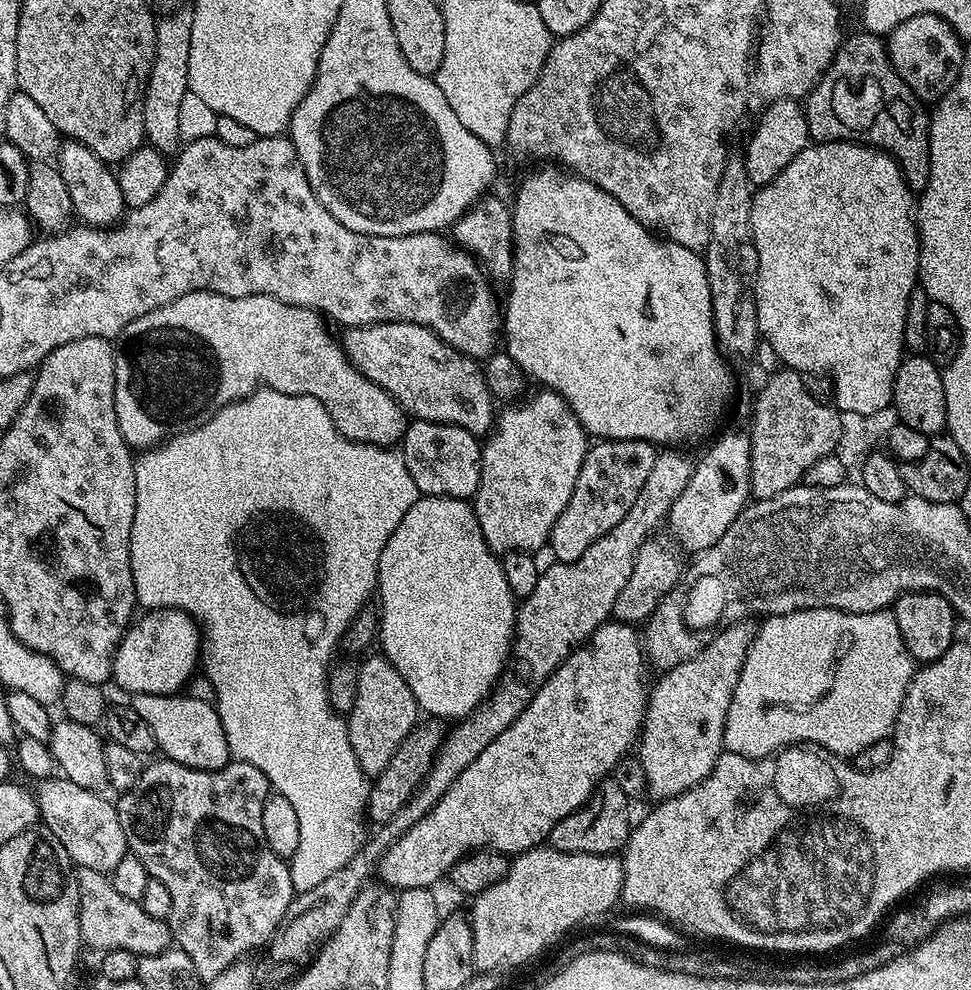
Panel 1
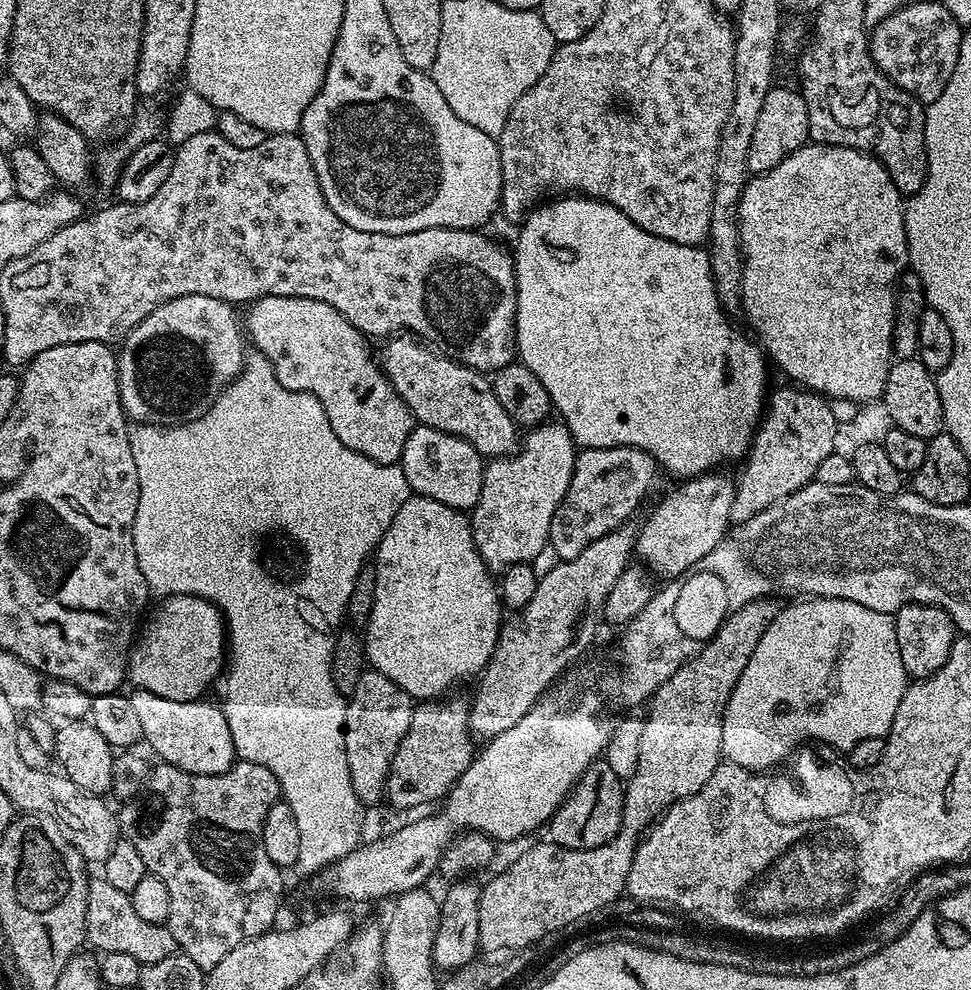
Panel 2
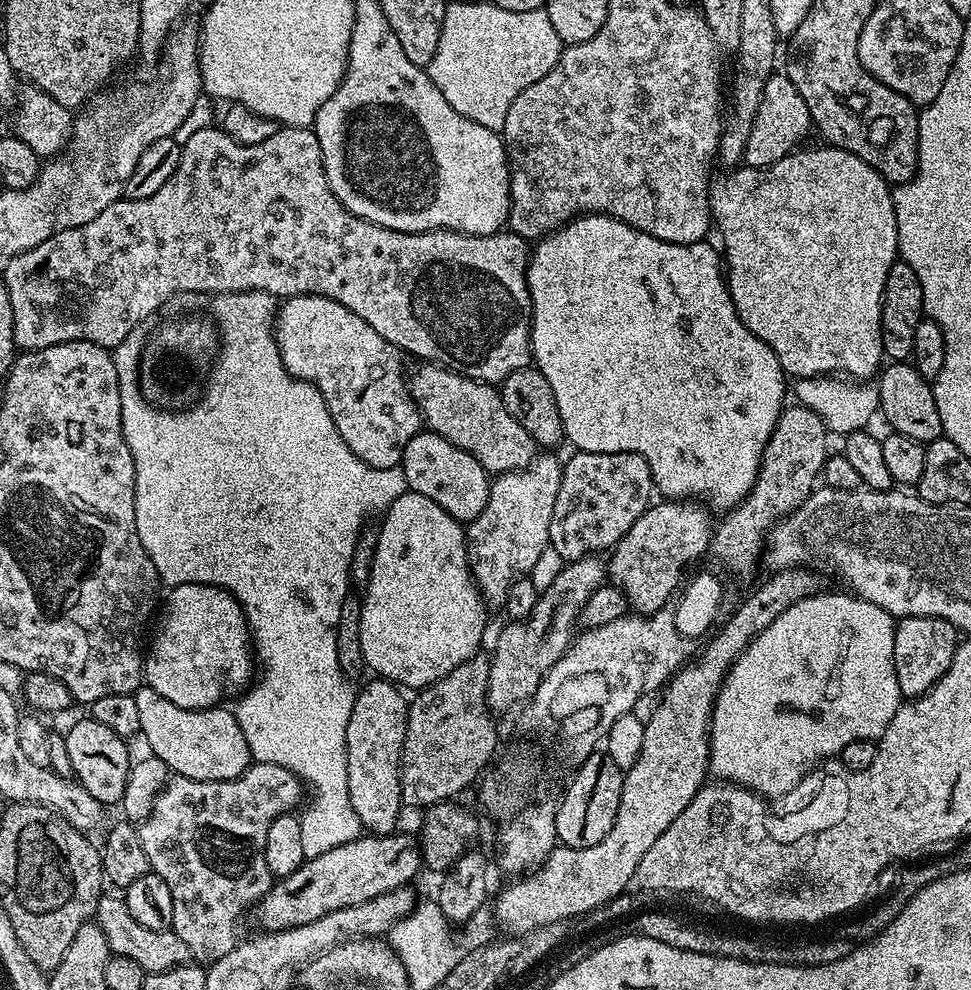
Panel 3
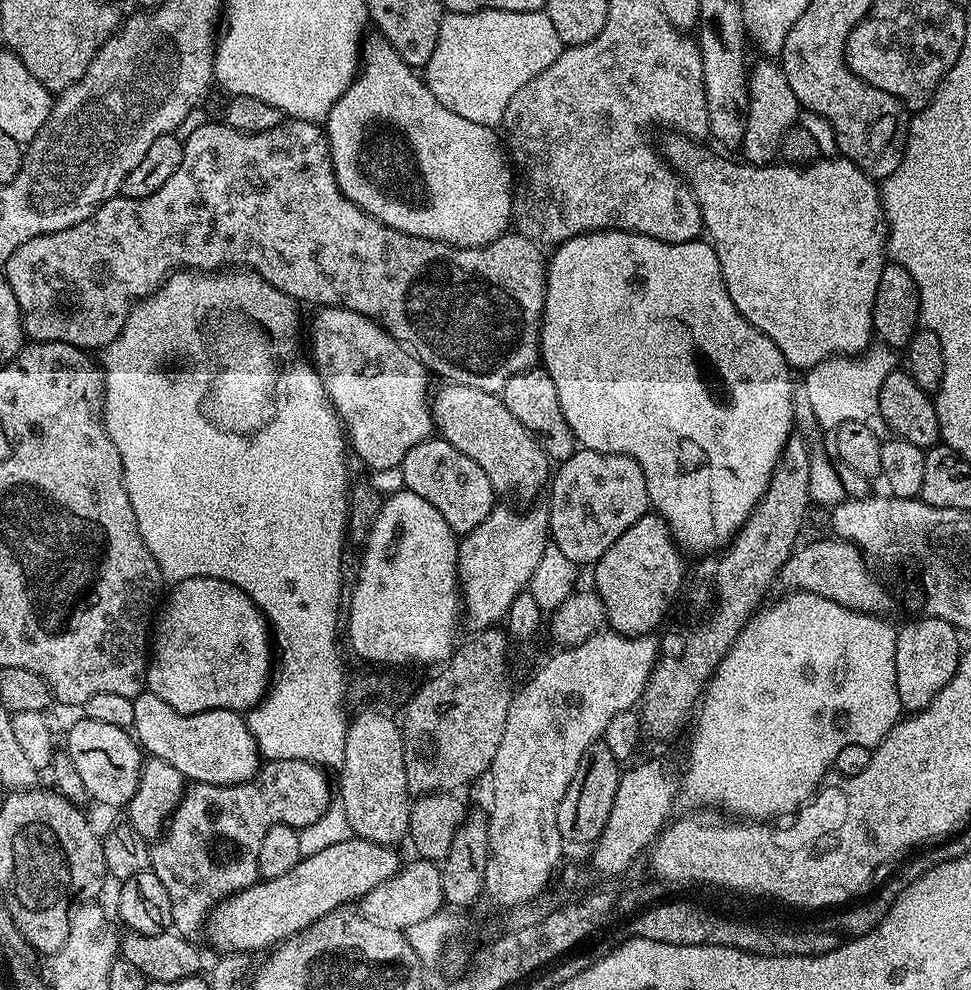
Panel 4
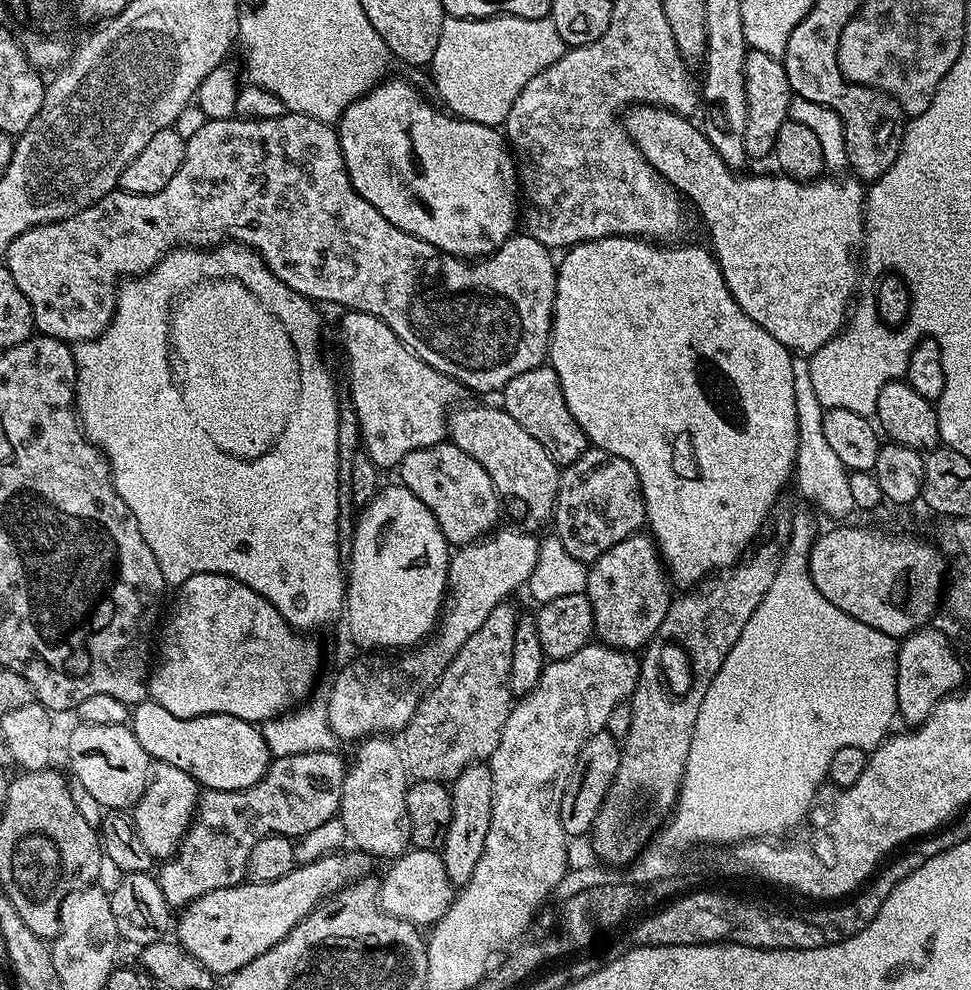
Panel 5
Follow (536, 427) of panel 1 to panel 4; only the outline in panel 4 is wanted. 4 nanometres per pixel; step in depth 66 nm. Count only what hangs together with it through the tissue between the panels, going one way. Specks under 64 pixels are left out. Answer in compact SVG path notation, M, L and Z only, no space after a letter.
M497 506L474 530L463 533L458 550L458 591L467 627L469 624L473 633L499 625L507 617L510 602L527 589L549 542L548 510L544 506L529 512Z

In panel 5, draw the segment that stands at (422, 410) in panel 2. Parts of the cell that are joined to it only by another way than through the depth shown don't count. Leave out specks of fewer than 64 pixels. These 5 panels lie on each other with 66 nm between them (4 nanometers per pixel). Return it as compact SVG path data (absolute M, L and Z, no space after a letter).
M488 404L464 407L457 407L448 421L451 443L456 444L458 450L466 450L466 454L470 454L486 474L490 474L496 493L501 501L506 502L507 515L509 512L523 531L539 533L539 528L553 519L556 510L561 465L556 464L542 442L526 434L526 430L522 430L503 407L491 408Z

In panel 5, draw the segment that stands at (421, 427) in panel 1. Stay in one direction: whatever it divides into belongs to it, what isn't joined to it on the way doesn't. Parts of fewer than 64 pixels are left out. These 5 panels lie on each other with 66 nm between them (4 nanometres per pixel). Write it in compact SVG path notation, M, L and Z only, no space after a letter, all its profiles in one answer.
M445 442L432 448L414 450L402 458L399 472L399 483L412 491L428 507L430 514L434 514L449 545L474 544L501 523L502 501L490 474L486 474L486 470L482 470L466 450L458 450L456 444Z

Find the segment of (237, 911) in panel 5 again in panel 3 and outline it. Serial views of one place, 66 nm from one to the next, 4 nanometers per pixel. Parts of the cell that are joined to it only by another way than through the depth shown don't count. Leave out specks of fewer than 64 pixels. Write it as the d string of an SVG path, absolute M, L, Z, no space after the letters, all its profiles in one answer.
M362 834L354 842L346 842L346 846L334 846L334 850L326 850L326 854L318 854L318 858L305 860L301 868L294 870L294 874L277 879L270 891L261 898L260 903L255 905L256 920L261 924L259 927L265 932L277 932L306 926L334 910L342 910L346 906L358 906L395 888L411 885L412 879L422 872L422 855L415 835L400 835Z

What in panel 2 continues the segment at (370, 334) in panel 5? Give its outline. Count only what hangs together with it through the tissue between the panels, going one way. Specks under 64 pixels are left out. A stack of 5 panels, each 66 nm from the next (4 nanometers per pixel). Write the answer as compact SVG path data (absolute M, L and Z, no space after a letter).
M262 296L248 310L248 332L256 343L253 345L271 362L278 382L282 382L286 390L308 392L318 398L318 402L322 402L322 410L326 410L326 418L330 418L330 430L338 434L338 442L342 442L342 446L379 464L397 463L406 446L406 438L410 438L412 433L414 417L389 382L379 359L368 349L369 337L342 318L334 306L318 298Z

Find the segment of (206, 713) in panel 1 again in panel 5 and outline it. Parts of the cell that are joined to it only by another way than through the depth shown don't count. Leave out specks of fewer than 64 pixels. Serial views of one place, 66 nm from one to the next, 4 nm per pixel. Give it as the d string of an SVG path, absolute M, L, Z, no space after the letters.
M149 698L131 709L130 727L148 757L186 770L186 774L190 774L204 790L225 792L254 786L254 782L266 774L270 763L263 731L253 721L234 718L230 714L178 718L178 714L170 714L170 710Z

